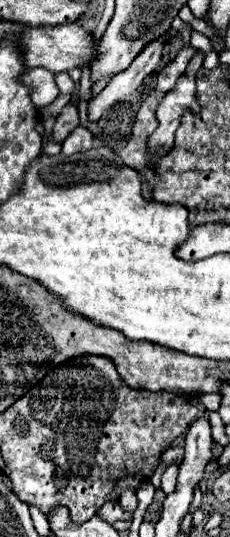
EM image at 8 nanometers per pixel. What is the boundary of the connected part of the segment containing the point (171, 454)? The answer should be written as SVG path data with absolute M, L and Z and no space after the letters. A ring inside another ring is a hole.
M179 447L169 448L160 457L158 466L163 463L178 465L184 458L184 455L185 452L183 448L179 448Z

